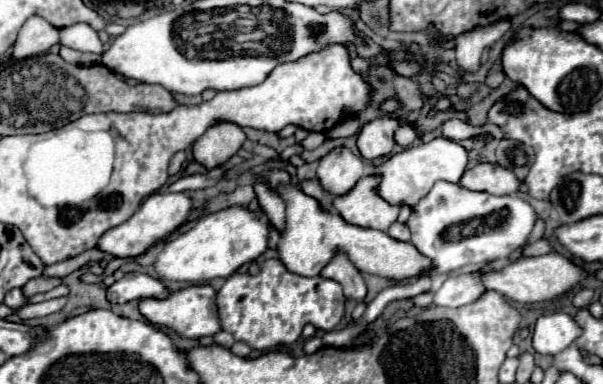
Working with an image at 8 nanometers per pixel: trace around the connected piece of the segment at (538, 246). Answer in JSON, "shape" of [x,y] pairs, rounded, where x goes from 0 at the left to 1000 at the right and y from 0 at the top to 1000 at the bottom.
{"shape":[[[891,625],[891,630],[881,630],[874,641],[867,641],[864,661],[867,667],[897,667],[897,661],[910,661],[917,646],[907,625]]]}

